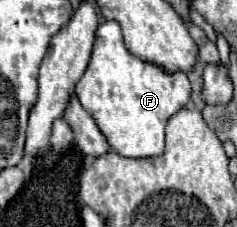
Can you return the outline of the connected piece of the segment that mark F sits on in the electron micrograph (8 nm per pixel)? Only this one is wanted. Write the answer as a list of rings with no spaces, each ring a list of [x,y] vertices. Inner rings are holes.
[[[105,21],[95,31],[95,45],[87,71],[75,85],[83,109],[95,119],[111,149],[123,157],[157,157],[165,149],[165,125],[191,97],[191,83],[183,71],[169,73],[155,63],[131,55],[117,21]]]

